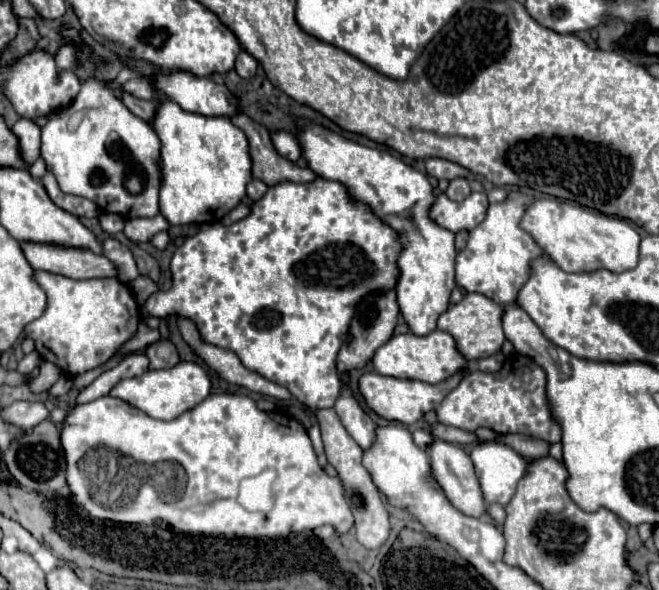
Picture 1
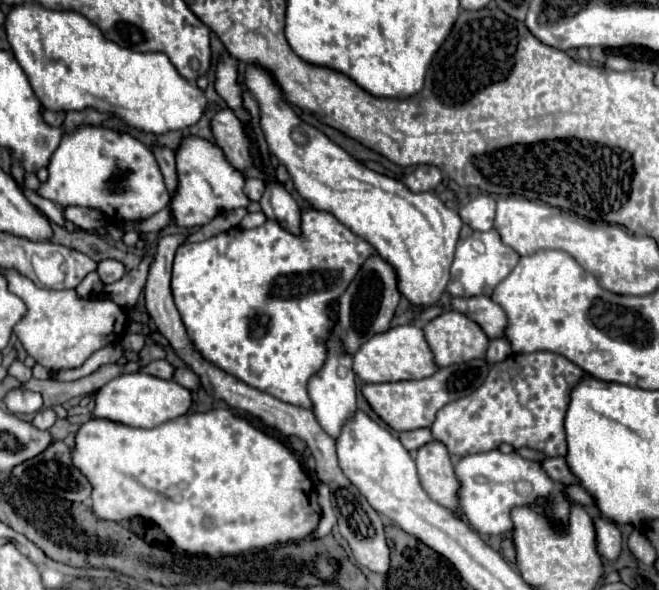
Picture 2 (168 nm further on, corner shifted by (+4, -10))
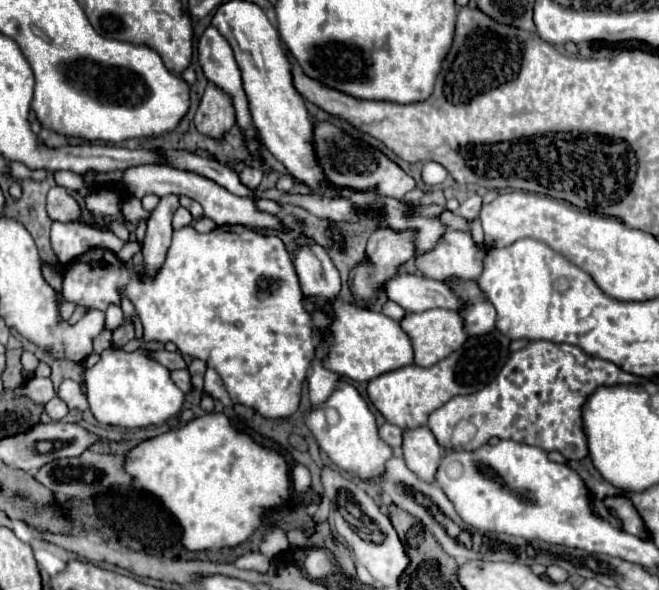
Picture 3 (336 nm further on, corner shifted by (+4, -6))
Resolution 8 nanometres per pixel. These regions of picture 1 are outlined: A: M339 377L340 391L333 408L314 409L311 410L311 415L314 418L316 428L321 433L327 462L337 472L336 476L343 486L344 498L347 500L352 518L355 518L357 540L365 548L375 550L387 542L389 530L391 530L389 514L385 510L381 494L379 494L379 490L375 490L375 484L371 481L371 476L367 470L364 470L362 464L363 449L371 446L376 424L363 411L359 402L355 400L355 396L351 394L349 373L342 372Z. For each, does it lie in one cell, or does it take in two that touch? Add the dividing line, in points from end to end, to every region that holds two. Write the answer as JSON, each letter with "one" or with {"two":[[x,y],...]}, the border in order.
{"A":{"two":[[333,407],[343,428],[362,449]]}}

